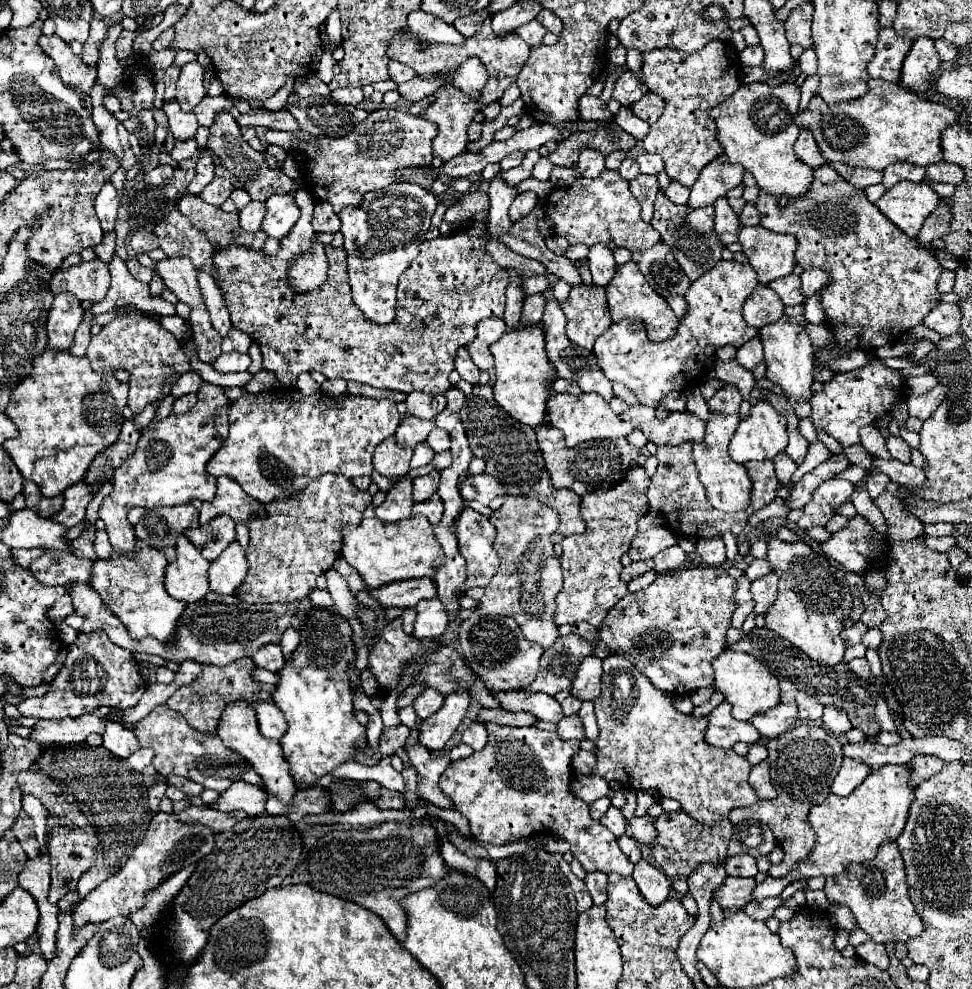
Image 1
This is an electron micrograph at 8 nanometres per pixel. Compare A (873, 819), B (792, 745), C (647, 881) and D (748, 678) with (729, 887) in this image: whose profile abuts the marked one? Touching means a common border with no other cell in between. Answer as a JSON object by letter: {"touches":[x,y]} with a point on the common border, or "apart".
{"A":{"touches":[751,892]},"B":"apart","C":"apart","D":"apart"}

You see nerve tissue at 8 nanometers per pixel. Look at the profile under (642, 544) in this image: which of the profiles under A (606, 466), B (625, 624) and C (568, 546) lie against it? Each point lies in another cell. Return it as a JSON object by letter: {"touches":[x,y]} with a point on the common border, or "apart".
{"A":"apart","B":"apart","C":{"touches":[631,541]}}

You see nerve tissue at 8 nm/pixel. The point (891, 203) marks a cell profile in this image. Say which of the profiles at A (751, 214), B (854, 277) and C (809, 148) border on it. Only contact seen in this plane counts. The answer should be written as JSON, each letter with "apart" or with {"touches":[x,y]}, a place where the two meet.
{"A":"apart","B":{"touches":[892,222]},"C":"apart"}

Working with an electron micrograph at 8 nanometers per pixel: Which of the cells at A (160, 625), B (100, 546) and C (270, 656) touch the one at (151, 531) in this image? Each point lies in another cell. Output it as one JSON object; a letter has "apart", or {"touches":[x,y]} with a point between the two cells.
{"A":{"touches":[155,548]},"B":"apart","C":"apart"}

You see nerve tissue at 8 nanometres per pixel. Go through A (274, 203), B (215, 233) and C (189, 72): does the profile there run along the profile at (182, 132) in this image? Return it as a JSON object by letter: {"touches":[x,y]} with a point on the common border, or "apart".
{"A":"apart","B":"apart","C":{"touches":[181,107]}}

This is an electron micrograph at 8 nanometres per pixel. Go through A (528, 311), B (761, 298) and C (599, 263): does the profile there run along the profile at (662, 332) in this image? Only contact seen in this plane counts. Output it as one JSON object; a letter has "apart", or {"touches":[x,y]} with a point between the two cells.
{"A":"apart","B":"apart","C":{"touches":[613,277]}}

